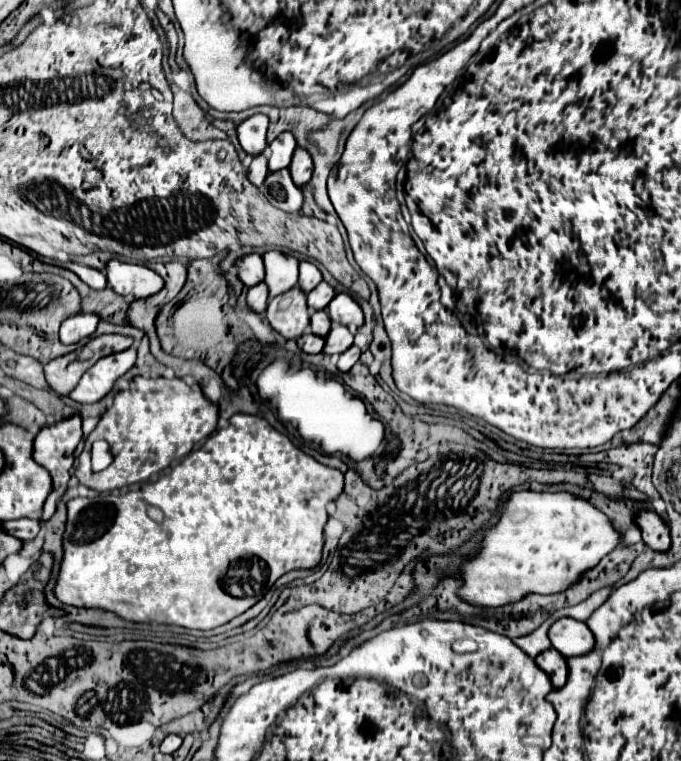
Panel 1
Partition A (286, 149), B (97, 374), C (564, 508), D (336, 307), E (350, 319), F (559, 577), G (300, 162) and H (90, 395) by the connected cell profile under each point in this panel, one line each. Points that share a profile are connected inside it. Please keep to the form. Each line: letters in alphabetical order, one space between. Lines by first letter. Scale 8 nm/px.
A
B H
C F
D E
G

